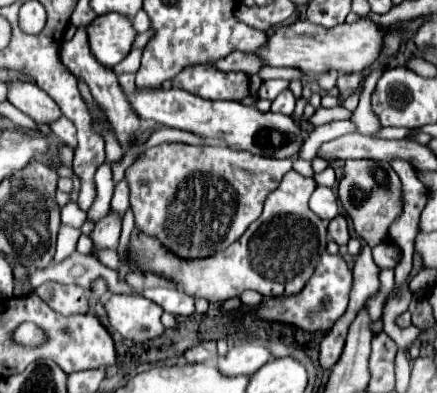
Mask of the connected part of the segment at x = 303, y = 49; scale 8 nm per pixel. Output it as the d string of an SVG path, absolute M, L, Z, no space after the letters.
M360 19L358 23L342 23L334 29L322 29L320 25L310 25L310 21L296 21L292 25L278 27L266 41L266 45L258 47L254 55L270 67L296 67L306 75L320 75L324 71L336 69L344 73L356 73L364 67L372 65L380 55L384 29L374 25L368 19Z

